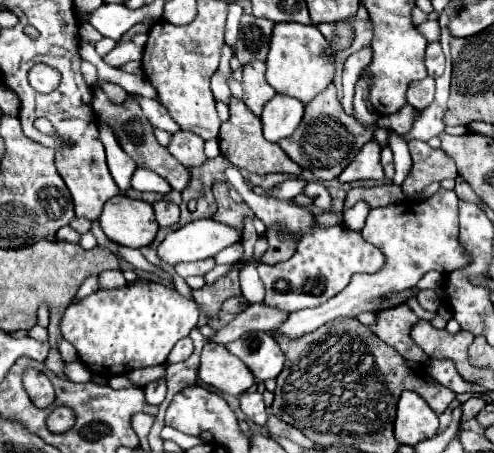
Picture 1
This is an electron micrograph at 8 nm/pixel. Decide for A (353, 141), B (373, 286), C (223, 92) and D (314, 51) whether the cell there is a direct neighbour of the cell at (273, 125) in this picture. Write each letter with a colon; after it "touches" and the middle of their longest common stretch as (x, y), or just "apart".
A: touches (297, 126)
B: apart
C: apart
D: touches (291, 96)

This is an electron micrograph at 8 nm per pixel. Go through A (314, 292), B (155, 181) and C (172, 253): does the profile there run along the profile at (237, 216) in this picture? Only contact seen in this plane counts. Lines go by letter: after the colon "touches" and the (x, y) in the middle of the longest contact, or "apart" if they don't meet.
A: touches (249, 207)
B: apart
C: touches (225, 224)

